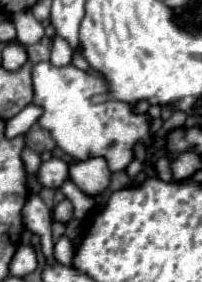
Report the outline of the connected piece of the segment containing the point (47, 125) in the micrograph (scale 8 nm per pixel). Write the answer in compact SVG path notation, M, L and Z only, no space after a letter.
M41 61L33 65L33 89L35 89L35 99L33 103L43 107L45 113L39 119L39 125L51 133L55 139L57 147L61 147L67 155L73 159L87 159L87 157L105 157L109 163L111 171L123 171L127 165L133 161L133 145L143 141L147 147L151 145L151 135L149 135L149 115L135 115L131 113L133 105L121 103L121 101L105 101L105 103L93 103L93 95L105 93L107 83L99 75L87 75L85 71L65 65L65 67L53 67L49 61Z

